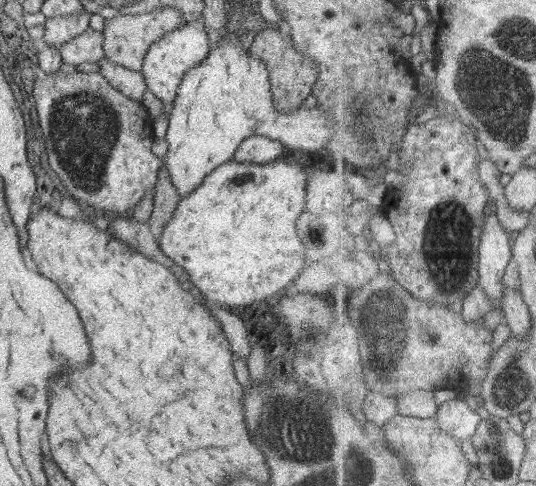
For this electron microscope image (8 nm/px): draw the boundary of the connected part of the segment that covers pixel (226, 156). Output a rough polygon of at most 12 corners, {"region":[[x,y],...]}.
{"region":[[223,37],[169,108],[181,199],[269,137],[343,157],[350,128],[311,103],[281,114],[264,60]]}

